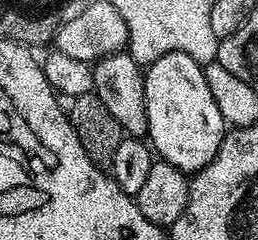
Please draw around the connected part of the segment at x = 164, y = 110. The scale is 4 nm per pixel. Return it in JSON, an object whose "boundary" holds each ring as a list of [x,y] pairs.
{"boundary":[[[165,51],[158,59],[155,60],[155,62],[153,62],[153,64],[147,65],[146,71],[144,72],[144,101],[146,102],[146,122],[148,123],[146,136],[150,141],[151,147],[154,149],[155,155],[159,157],[163,163],[174,166],[186,174],[195,174],[204,169],[204,167],[207,166],[214,157],[216,157],[218,146],[224,140],[226,123],[221,111],[218,110],[217,103],[214,102],[213,95],[210,94],[210,89],[206,84],[206,74],[204,73],[201,61],[196,61],[188,52]]]}

